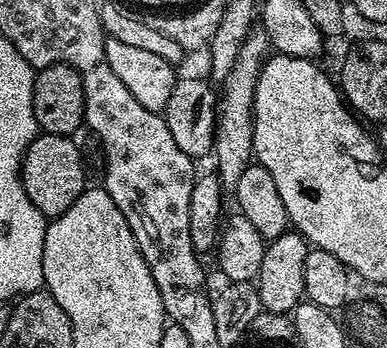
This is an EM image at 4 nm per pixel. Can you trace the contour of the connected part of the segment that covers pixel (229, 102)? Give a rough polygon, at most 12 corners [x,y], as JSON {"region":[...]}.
{"region":[[254,26],[220,90],[211,159],[225,197],[254,162],[253,102],[271,48]]}

